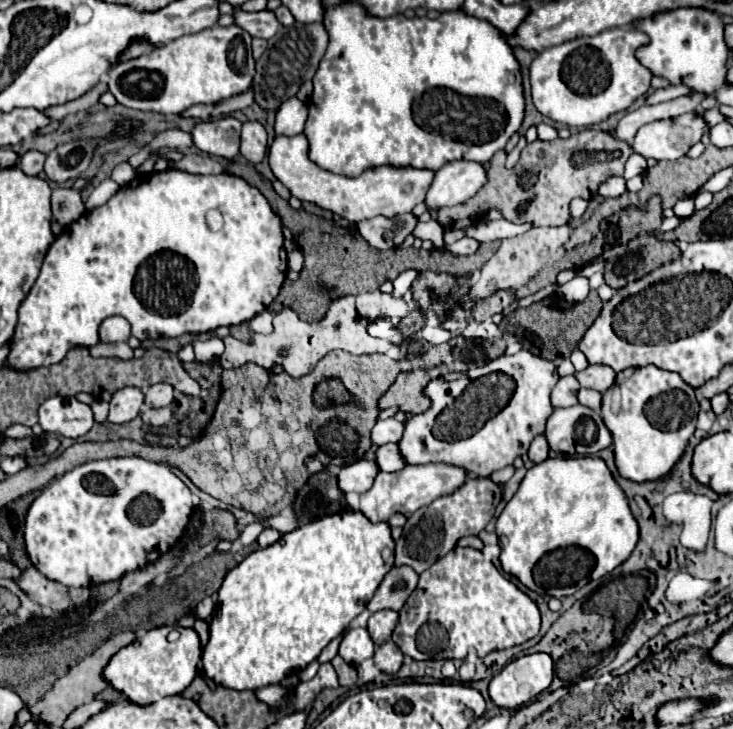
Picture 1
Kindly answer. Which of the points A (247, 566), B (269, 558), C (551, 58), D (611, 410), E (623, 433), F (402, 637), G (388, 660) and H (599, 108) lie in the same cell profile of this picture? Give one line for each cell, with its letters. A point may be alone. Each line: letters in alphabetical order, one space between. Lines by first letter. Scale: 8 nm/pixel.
A B
C H
D E
F
G

